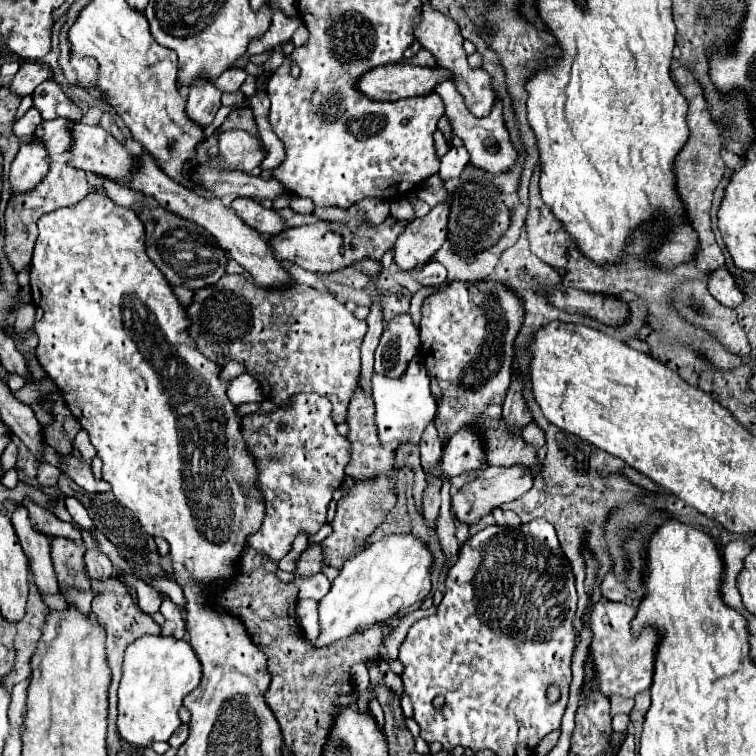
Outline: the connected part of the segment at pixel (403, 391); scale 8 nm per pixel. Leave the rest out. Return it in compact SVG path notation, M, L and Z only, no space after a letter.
M418 357L412 359L412 363L408 363L408 369L400 379L390 379L390 377L374 373L372 399L376 405L374 419L376 419L380 443L396 441L400 445L404 443L418 445L422 439L422 433L436 417L436 401L432 399L432 393L430 393L428 371L424 371L424 361Z

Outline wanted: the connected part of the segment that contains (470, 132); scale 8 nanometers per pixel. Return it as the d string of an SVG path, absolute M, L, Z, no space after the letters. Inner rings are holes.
M444 79L442 83L436 85L434 91L442 97L444 107L446 107L446 117L450 119L450 125L452 125L452 133L458 135L464 141L464 147L470 153L470 163L476 165L476 167L480 167L480 169L486 169L490 173L508 171L512 167L514 159L516 159L516 149L512 147L508 131L504 129L501 102L498 100L495 101L488 117L476 119L476 117L468 115L464 99L462 99L462 95L458 93L458 89L454 85L454 79Z

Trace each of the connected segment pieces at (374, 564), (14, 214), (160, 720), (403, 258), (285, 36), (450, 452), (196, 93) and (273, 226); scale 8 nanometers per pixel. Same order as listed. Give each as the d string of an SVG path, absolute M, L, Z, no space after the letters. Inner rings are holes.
M412 533L384 537L350 557L334 579L332 589L320 601L322 647L358 635L362 629L396 617L402 609L424 601L430 593L430 563L432 555Z
M50 163L50 171L42 179L40 187L36 187L36 191L30 191L28 195L16 195L16 199L8 201L6 231L4 231L4 253L6 253L10 265L14 267L16 273L28 269L32 263L32 249L34 249L34 241L38 237L36 221L40 219L40 215L50 213L58 207L70 207L74 203L80 203L88 193L90 193L90 185L86 181L84 171L80 171L68 163Z
M142 635L126 647L122 663L122 681L118 689L118 733L130 745L150 747L154 741L168 741L180 727L178 711L182 699L192 693L202 679L200 659L188 641Z
M450 201L438 203L422 219L414 219L398 235L394 245L394 261L402 271L424 265L448 239Z
M280 11L272 13L270 27L268 31L256 39L256 43L252 43L252 47L248 47L248 51L244 57L240 57L232 67L238 67L244 69L248 64L248 59L252 55L260 55L268 49L274 49L276 45L282 45L286 41L290 41L292 33L302 25L303 22L300 18L286 17L286 15L280 15Z
M458 431L442 455L442 473L444 477L460 475L462 471L480 469L484 465L484 457L480 451L480 439L472 435L472 431Z
M196 83L196 87L188 87L188 99L186 99L186 115L198 125L198 127L210 127L214 121L216 111L220 109L220 97L222 93L212 83Z
M236 197L232 201L232 209L246 225L250 225L252 229L256 229L266 237L280 233L284 227L282 217L274 209L264 209L260 203L256 203L250 197Z

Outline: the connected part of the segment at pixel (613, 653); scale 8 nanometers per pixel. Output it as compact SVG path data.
M600 601L592 607L592 615L588 619L592 641L588 645L588 657L592 659L592 685L610 699L612 695L636 697L638 693L650 689L652 673L654 673L654 649L656 649L656 631L644 629L638 639L630 633L630 621L636 615L636 605L616 603L616 601Z

